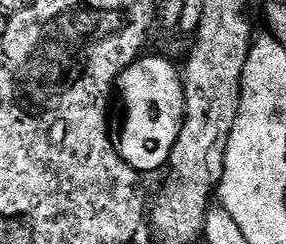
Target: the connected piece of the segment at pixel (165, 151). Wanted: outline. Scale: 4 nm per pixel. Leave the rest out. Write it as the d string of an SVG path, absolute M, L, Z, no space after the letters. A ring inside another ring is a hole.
M139 56L124 73L118 77L116 90L122 93L122 106L126 109L126 119L122 122L122 135L117 135L116 145L118 152L139 175L147 176L153 170L161 171L169 163L170 153L178 139L182 127L182 120L186 116L184 108L184 88L182 74L166 58L146 58Z

